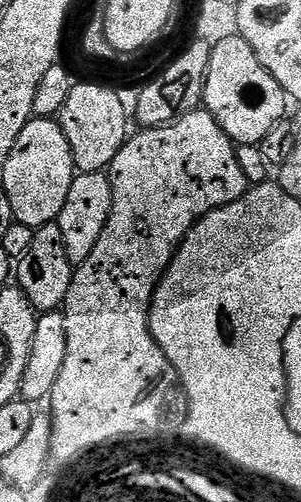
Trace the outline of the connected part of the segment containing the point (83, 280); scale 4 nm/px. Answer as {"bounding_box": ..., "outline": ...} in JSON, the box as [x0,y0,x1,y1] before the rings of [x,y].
{"bounding_box":[48,110,248,462],"outline":[[[205,110],[189,112],[159,128],[142,128],[135,136],[133,133],[120,150],[120,154],[116,154],[116,158],[111,162],[108,175],[112,186],[112,214],[108,214],[108,226],[104,226],[104,234],[100,234],[92,254],[88,254],[88,258],[84,258],[84,262],[75,267],[72,286],[68,290],[64,305],[64,367],[60,370],[60,378],[56,378],[56,386],[52,386],[48,397],[52,434],[50,455],[55,461],[58,459],[62,460],[61,462],[69,462],[77,452],[82,451],[82,448],[96,444],[98,440],[106,440],[106,436],[122,436],[122,432],[151,432],[153,428],[186,426],[186,392],[182,389],[178,371],[172,366],[164,350],[160,350],[156,338],[150,332],[150,304],[154,300],[154,291],[158,289],[158,283],[162,281],[162,275],[170,269],[170,263],[174,260],[182,241],[195,228],[198,221],[205,218],[209,212],[215,212],[217,208],[236,202],[248,191],[244,170],[240,170],[234,141],[228,138],[228,134],[224,134],[216,118],[212,118],[212,114]]]}

